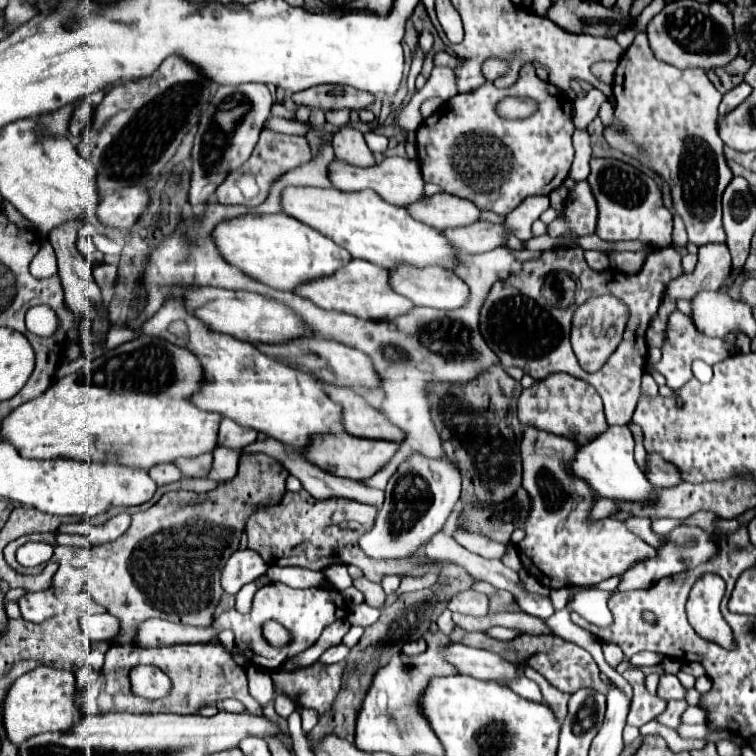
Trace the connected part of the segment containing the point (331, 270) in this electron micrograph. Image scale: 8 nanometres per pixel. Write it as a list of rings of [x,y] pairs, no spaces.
[[[245,214],[221,222],[213,230],[213,236],[227,262],[245,270],[259,282],[287,292],[295,292],[297,286],[305,282],[327,278],[351,262],[347,250],[287,214]]]

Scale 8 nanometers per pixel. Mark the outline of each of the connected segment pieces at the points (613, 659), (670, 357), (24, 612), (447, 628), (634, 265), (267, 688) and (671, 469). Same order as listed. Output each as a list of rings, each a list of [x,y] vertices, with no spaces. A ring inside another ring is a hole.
[[[599,640],[599,644],[601,644],[601,648],[603,648],[603,654],[605,654],[605,660],[607,660],[607,664],[609,666],[617,666],[619,662],[623,662],[623,650],[615,644],[615,642],[609,642],[609,640]]]
[[[679,310],[671,314],[669,318],[669,326],[667,326],[667,336],[665,336],[665,346],[661,348],[663,356],[656,364],[650,364],[653,370],[661,372],[667,378],[667,386],[673,390],[679,390],[681,386],[685,386],[685,382],[689,382],[693,378],[693,370],[691,364],[693,360],[703,360],[707,364],[717,364],[721,360],[725,360],[727,356],[731,356],[735,352],[735,346],[721,340],[721,338],[705,338],[695,326],[693,320],[685,314],[681,314]]]
[[[51,588],[41,590],[41,592],[29,592],[29,594],[21,596],[17,600],[17,604],[19,604],[21,616],[29,622],[43,622],[61,612],[59,600],[55,598]]]
[[[445,609],[437,619],[437,624],[439,624],[439,630],[441,630],[445,636],[449,636],[451,630],[454,630],[455,627],[452,620],[452,612],[449,609]]]
[[[611,252],[609,260],[611,266],[621,270],[621,272],[639,272],[646,260],[646,254],[643,252]]]
[[[249,666],[247,668],[247,676],[249,676],[249,694],[261,704],[265,706],[269,700],[275,698],[275,690],[271,686],[271,678],[267,670],[257,670],[257,666]]]
[[[649,454],[649,482],[657,488],[673,488],[681,482],[681,474],[670,462],[663,462],[659,454]]]

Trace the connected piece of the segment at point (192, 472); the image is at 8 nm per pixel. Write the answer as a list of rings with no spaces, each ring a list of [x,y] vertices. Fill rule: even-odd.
[[[201,454],[197,458],[179,458],[179,460],[175,460],[175,464],[183,472],[183,476],[203,478],[203,476],[207,476],[211,472],[213,454]]]

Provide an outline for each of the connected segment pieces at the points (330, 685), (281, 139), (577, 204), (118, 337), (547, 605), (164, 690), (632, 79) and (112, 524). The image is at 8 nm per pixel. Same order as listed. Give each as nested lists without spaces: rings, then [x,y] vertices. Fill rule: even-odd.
[[[345,660],[337,664],[315,662],[313,666],[295,670],[295,672],[271,672],[271,678],[283,686],[287,694],[293,696],[303,708],[315,710],[319,716],[331,710],[339,690],[341,678],[345,672]]]
[[[261,130],[261,136],[259,136],[259,142],[251,154],[251,168],[255,168],[255,176],[257,176],[257,182],[259,182],[259,190],[261,194],[259,196],[267,196],[269,194],[269,188],[271,184],[283,176],[285,172],[301,166],[301,164],[307,164],[311,162],[311,146],[307,142],[307,138],[303,136],[287,136],[287,134],[277,134],[277,132],[271,132],[271,130]]]
[[[577,182],[573,190],[569,190],[569,196],[565,200],[563,218],[553,220],[547,226],[549,236],[563,236],[567,232],[573,232],[577,236],[593,234],[597,226],[597,202],[593,198],[593,192],[589,190],[589,182]]]
[[[111,328],[107,334],[105,334],[105,340],[103,340],[103,348],[105,350],[111,350],[111,348],[117,348],[119,344],[127,342],[133,338],[133,330],[129,328]]]
[[[525,594],[525,596],[513,596],[515,602],[519,604],[519,608],[531,616],[537,616],[537,618],[549,618],[555,608],[551,604],[549,598],[541,598],[539,594]]]
[[[135,666],[131,670],[131,690],[135,696],[147,700],[167,698],[171,690],[171,678],[157,666]]]
[[[637,34],[633,44],[629,46],[629,50],[621,56],[619,60],[619,66],[617,66],[617,72],[615,72],[615,80],[613,80],[613,96],[615,96],[615,116],[625,124],[625,134],[613,134],[611,128],[607,128],[607,134],[605,134],[605,140],[609,142],[609,146],[633,156],[633,158],[641,158],[643,164],[649,164],[657,174],[661,174],[669,184],[671,184],[671,194],[673,194],[673,202],[675,202],[675,210],[679,212],[679,216],[683,218],[685,222],[685,228],[687,228],[687,234],[689,234],[689,240],[697,246],[703,246],[703,244],[709,244],[709,242],[725,242],[725,232],[723,232],[723,224],[721,224],[721,194],[723,190],[727,188],[727,184],[731,182],[733,174],[725,162],[725,156],[723,156],[723,142],[719,138],[719,132],[717,132],[717,122],[719,122],[719,102],[721,102],[721,92],[713,86],[713,82],[707,78],[705,70],[679,70],[679,68],[673,68],[661,60],[655,58],[653,50],[649,48],[649,42],[647,42],[647,34]],[[637,148],[643,150],[643,154],[637,152]]]
[[[129,514],[113,516],[103,526],[93,526],[89,522],[77,522],[77,524],[67,524],[67,534],[81,534],[89,538],[91,544],[105,544],[105,542],[117,540],[129,528],[129,522],[131,522]]]

